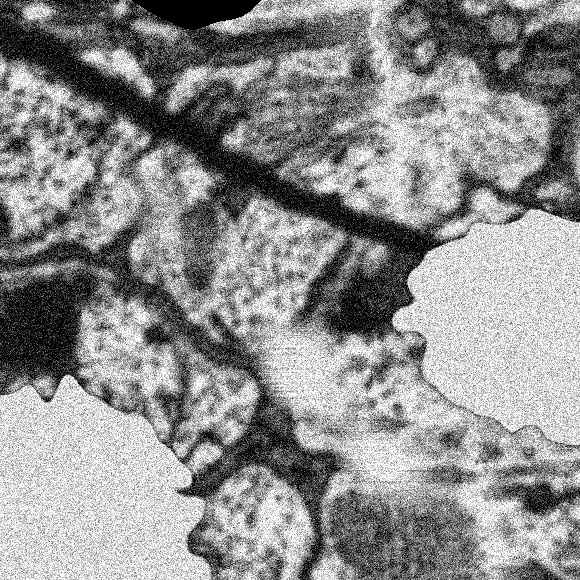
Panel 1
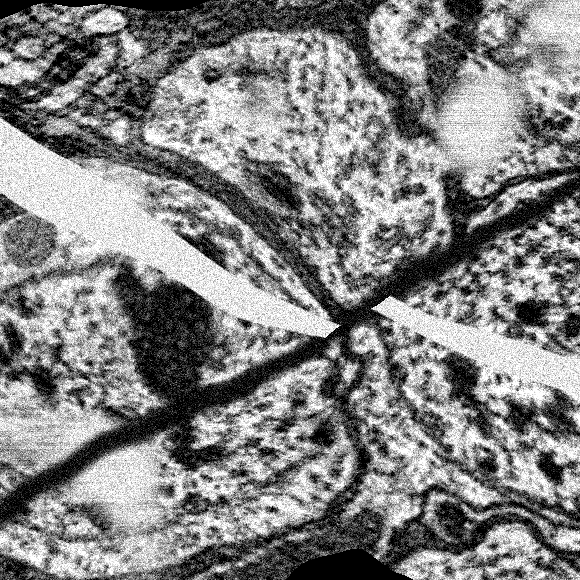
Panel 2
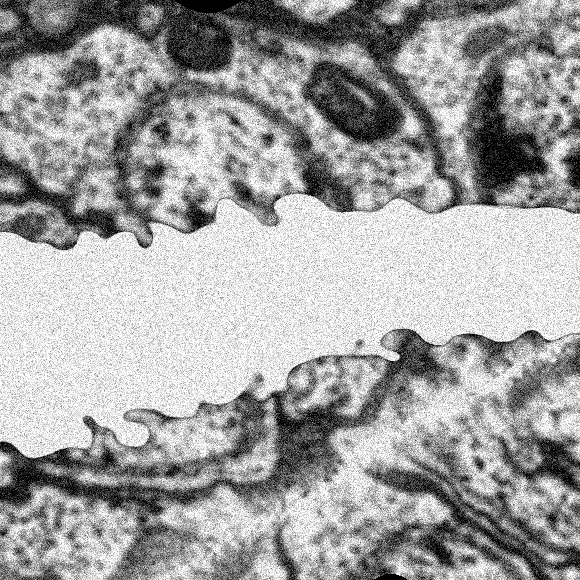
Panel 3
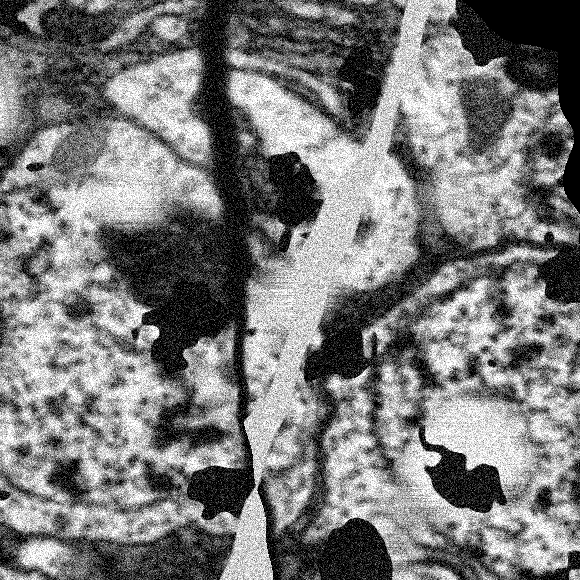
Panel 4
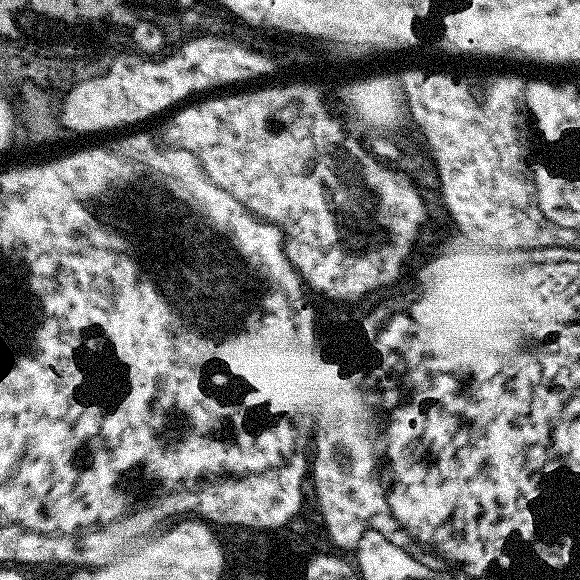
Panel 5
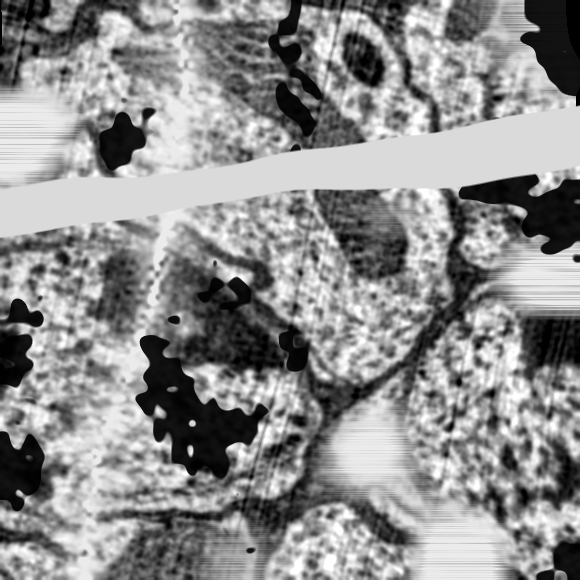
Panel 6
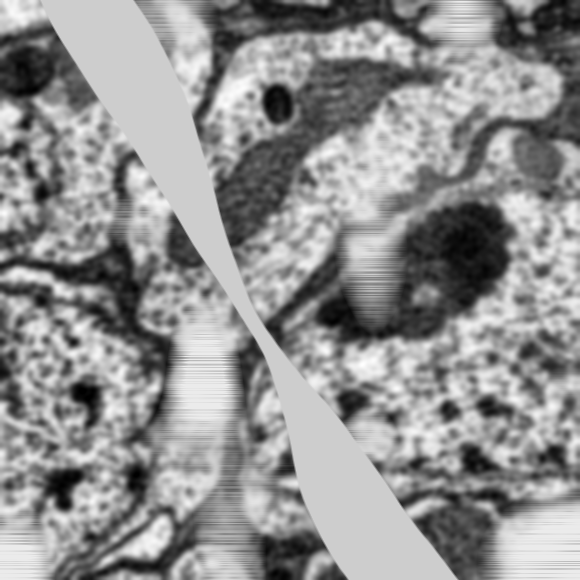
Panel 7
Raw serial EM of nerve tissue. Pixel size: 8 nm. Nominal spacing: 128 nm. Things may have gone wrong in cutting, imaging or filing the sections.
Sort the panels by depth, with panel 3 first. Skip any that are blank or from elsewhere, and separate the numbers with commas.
3, 1, 6, 7, 5, 4, 2

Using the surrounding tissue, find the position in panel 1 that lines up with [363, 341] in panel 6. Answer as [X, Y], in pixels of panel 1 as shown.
[238, 283]

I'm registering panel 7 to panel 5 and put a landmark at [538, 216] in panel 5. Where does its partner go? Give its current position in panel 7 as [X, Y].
[35, 221]

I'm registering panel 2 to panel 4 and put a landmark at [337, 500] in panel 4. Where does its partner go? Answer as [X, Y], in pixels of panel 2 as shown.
[380, 474]

